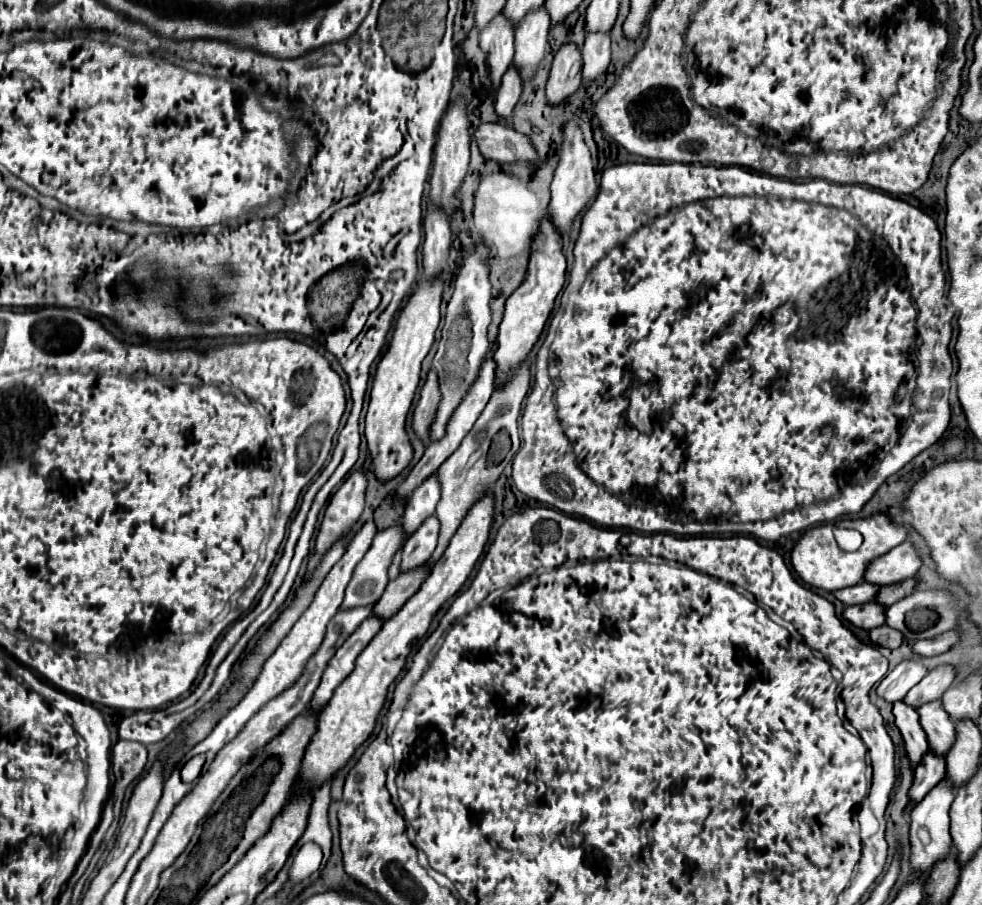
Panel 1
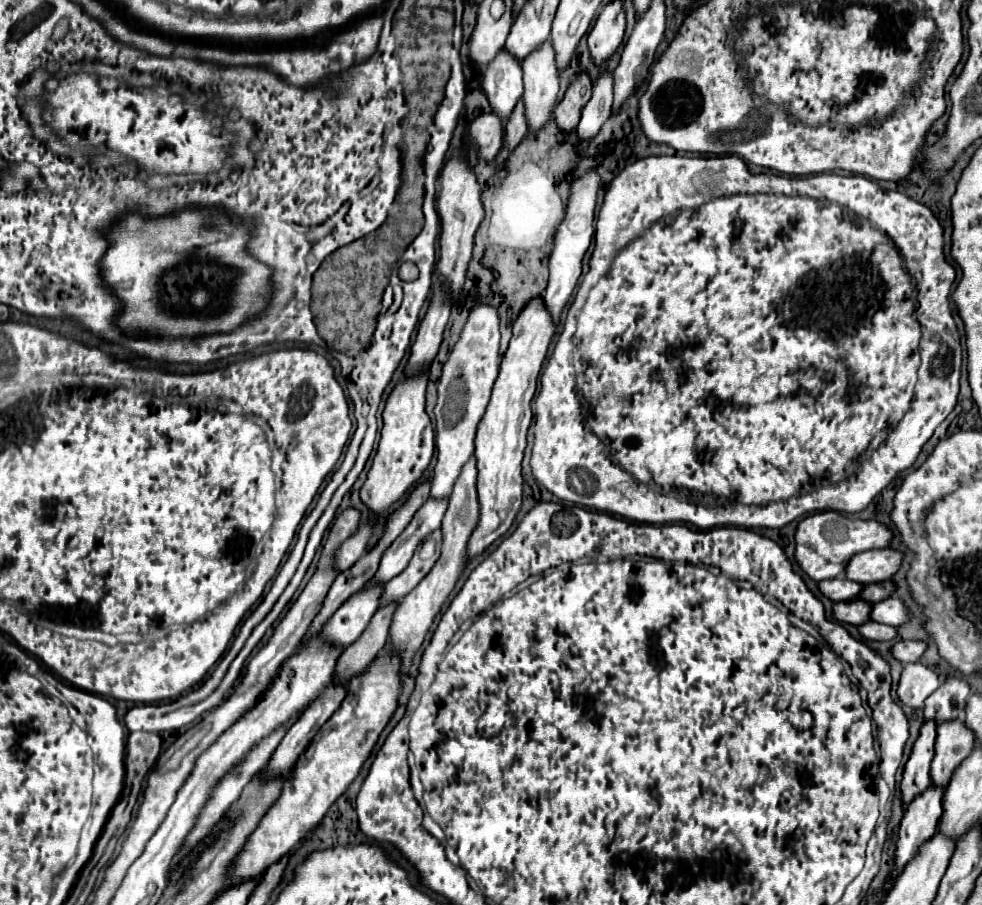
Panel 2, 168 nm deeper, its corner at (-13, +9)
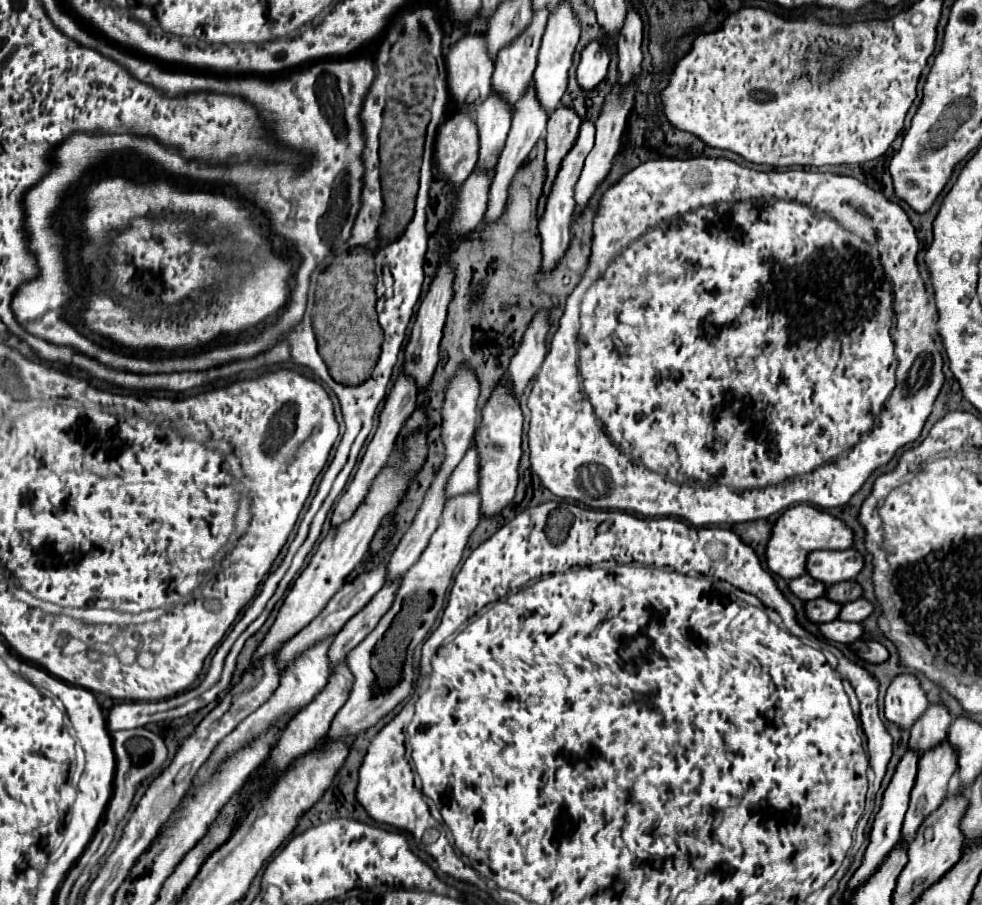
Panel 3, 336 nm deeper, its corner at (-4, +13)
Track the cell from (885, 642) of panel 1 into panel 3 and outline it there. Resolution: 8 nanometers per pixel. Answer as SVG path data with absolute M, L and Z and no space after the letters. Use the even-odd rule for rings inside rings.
M829 621L829 623L821 623L819 625L819 633L823 635L823 639L827 641L835 641L835 643L853 643L861 637L863 629L859 623L849 623L849 621Z

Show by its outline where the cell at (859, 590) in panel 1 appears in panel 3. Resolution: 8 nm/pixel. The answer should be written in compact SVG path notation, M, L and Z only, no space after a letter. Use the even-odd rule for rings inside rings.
M801 575L801 577L789 581L789 591L795 597L799 597L801 601L809 601L809 599L815 599L815 597L823 597L823 591L825 589L827 589L827 585L811 579L809 575Z

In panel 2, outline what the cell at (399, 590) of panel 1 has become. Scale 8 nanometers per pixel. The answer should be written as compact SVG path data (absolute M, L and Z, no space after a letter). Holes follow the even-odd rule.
M392 601L384 607L380 607L374 613L372 621L368 623L366 631L360 635L360 639L344 649L344 653L340 655L338 665L336 665L336 677L338 679L348 681L356 673L364 671L368 667L368 663L384 649L396 607L398 607L398 601Z

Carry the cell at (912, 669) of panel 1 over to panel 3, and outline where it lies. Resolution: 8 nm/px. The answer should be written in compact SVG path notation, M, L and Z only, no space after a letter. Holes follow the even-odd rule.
M899 675L885 695L885 717L899 729L911 729L927 709L925 691L913 675Z

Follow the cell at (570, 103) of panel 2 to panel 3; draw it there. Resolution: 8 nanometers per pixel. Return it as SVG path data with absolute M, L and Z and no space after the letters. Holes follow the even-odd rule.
M563 105L559 107L559 111L555 111L555 115L551 115L551 119L547 123L547 157L545 157L547 179L545 179L543 197L539 199L539 205L537 205L539 219L545 213L547 197L551 193L553 181L561 169L561 161L573 149L573 145L579 137L579 127L581 127L581 119L577 117L577 113Z

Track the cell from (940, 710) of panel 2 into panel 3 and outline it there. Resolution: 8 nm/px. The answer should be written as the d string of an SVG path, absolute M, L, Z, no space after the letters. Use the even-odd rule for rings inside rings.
M931 705L923 713L923 719L915 723L909 737L909 749L923 755L947 739L947 729L951 725L951 715L945 705Z

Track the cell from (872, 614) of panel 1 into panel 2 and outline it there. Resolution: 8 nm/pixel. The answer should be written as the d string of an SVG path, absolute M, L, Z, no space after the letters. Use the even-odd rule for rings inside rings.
M852 599L852 601L842 601L834 605L834 617L840 623L862 625L870 621L870 615L872 615L872 603L864 599Z

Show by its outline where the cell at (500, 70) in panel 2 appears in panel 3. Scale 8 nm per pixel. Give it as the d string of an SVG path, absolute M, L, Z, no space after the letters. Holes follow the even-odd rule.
M489 95L485 103L475 105L477 111L477 129L479 129L479 161L475 165L477 171L493 171L497 159L505 147L505 139L511 127L511 115L507 115L507 107Z

